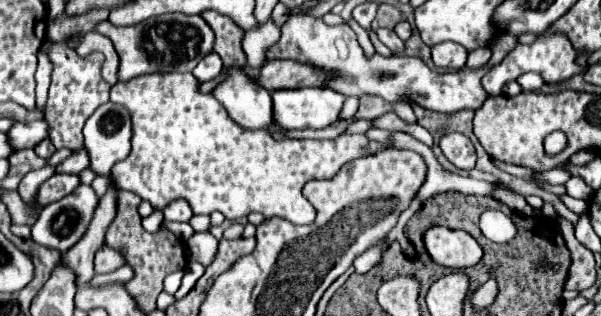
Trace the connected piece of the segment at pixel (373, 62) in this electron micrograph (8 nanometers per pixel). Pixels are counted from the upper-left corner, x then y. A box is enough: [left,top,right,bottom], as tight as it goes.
[266,16,516,112]

